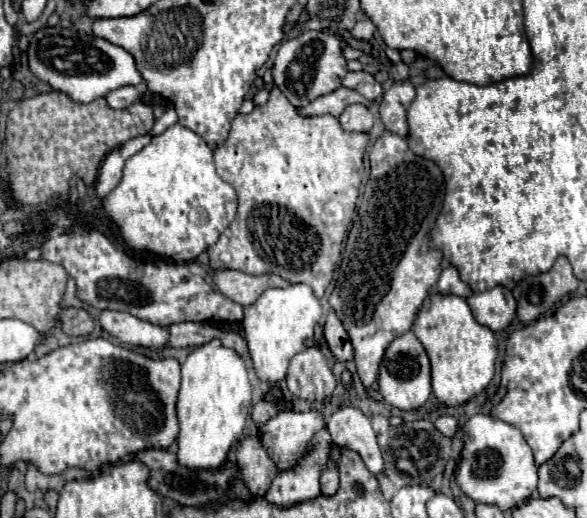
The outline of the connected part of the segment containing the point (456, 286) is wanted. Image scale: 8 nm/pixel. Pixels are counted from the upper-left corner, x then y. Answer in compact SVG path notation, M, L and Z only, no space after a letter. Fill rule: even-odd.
M448 265L440 279L438 279L438 285L436 285L436 291L446 295L446 293L452 293L452 295L458 295L458 297L470 297L472 295L472 289L460 279L458 275L458 269L454 265Z

